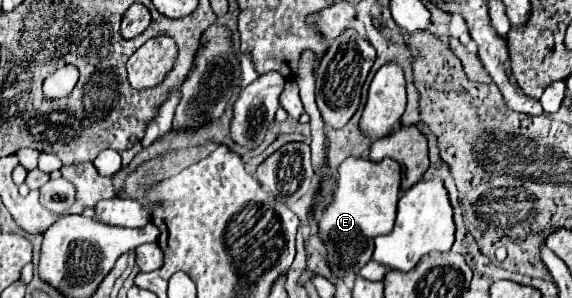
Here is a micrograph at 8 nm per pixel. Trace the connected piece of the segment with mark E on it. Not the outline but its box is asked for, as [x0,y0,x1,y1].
[319,157,401,275]

